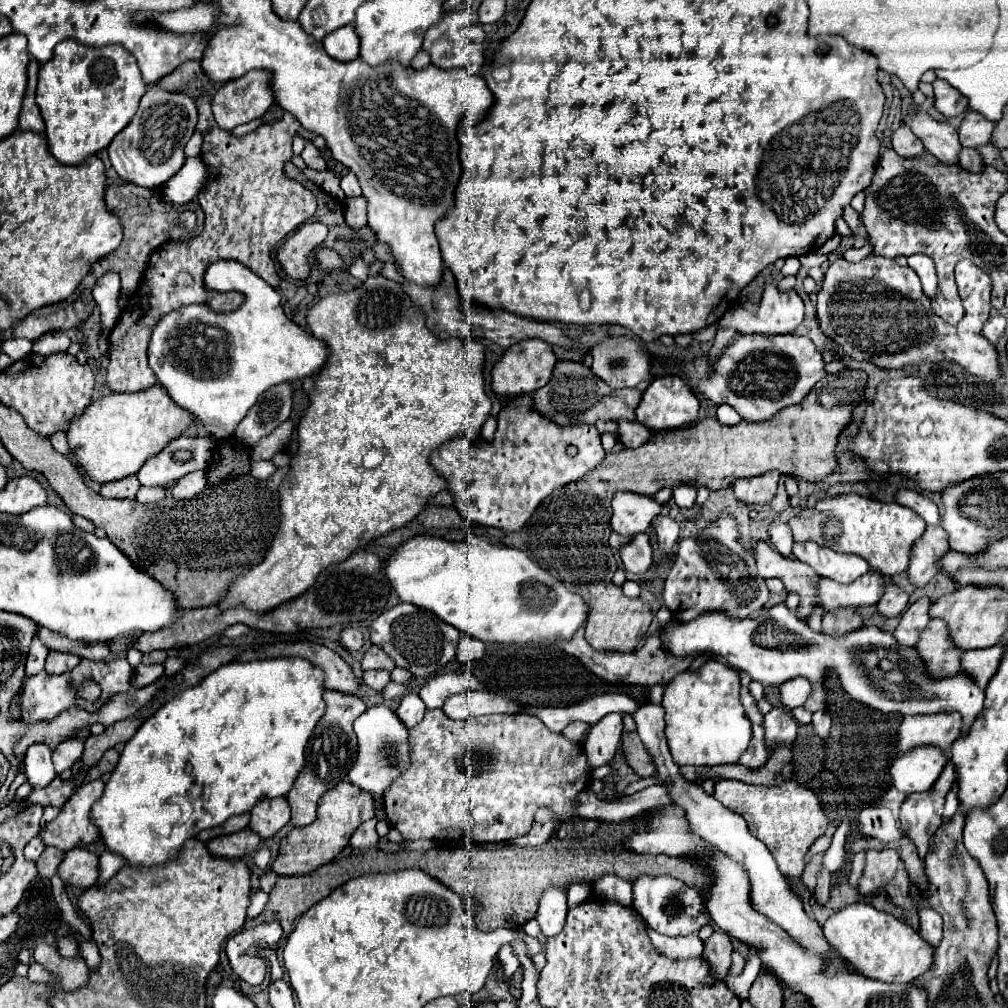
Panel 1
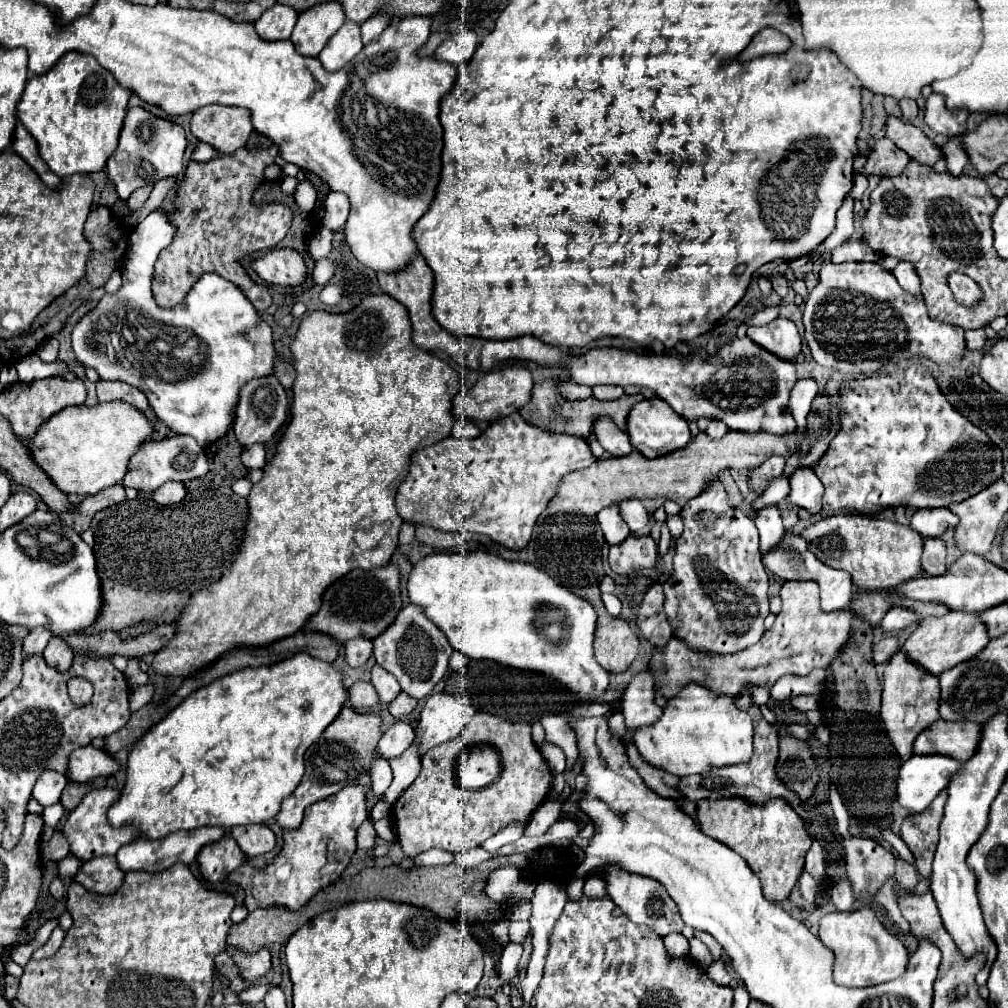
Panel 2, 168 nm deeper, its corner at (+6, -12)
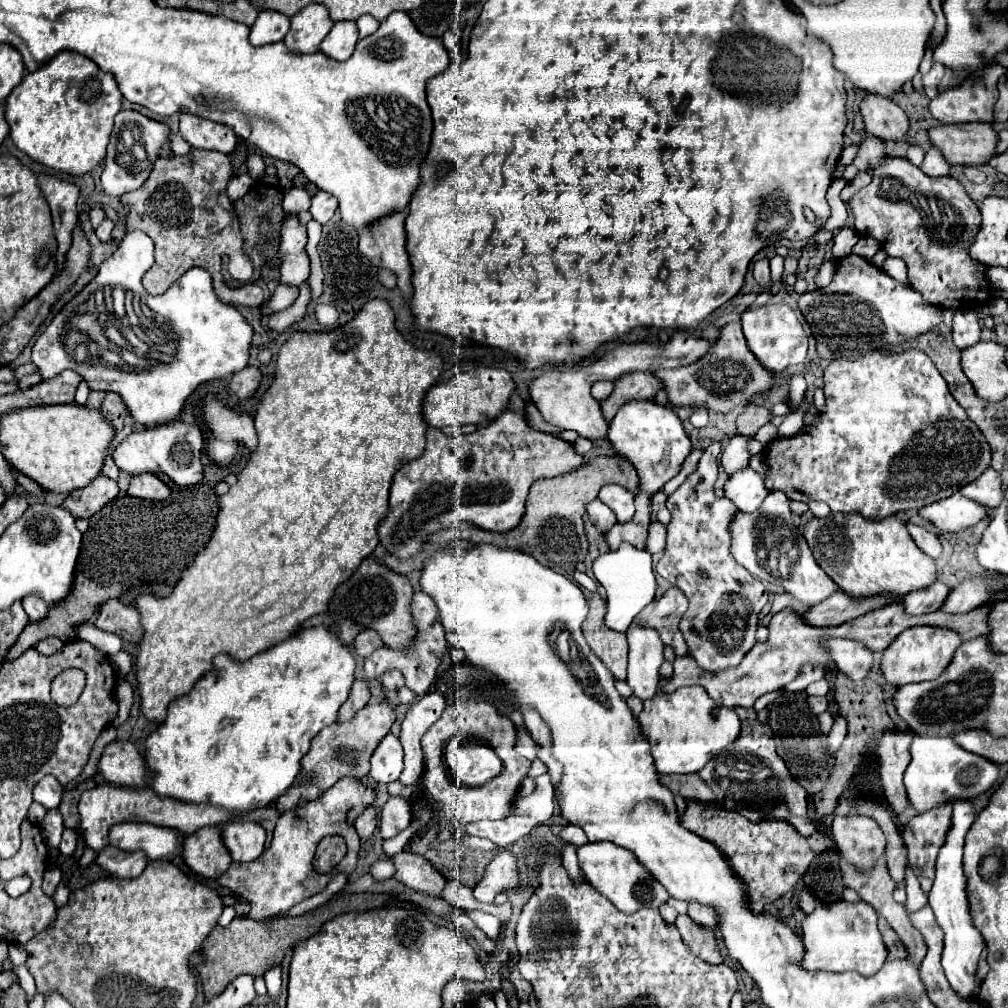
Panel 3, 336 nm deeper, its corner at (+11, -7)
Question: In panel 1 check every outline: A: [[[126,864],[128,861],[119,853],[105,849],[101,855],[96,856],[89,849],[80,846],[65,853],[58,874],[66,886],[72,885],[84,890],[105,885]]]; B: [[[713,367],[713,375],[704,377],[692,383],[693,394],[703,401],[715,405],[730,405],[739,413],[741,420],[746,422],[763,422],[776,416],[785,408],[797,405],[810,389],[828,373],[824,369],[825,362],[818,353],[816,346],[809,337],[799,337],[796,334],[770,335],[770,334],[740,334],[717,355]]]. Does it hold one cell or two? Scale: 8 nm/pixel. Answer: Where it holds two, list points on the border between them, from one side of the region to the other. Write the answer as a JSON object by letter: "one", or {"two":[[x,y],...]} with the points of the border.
{"A":{"two":[[99,856],[99,874],[95,881],[96,885]]},"B":"one"}

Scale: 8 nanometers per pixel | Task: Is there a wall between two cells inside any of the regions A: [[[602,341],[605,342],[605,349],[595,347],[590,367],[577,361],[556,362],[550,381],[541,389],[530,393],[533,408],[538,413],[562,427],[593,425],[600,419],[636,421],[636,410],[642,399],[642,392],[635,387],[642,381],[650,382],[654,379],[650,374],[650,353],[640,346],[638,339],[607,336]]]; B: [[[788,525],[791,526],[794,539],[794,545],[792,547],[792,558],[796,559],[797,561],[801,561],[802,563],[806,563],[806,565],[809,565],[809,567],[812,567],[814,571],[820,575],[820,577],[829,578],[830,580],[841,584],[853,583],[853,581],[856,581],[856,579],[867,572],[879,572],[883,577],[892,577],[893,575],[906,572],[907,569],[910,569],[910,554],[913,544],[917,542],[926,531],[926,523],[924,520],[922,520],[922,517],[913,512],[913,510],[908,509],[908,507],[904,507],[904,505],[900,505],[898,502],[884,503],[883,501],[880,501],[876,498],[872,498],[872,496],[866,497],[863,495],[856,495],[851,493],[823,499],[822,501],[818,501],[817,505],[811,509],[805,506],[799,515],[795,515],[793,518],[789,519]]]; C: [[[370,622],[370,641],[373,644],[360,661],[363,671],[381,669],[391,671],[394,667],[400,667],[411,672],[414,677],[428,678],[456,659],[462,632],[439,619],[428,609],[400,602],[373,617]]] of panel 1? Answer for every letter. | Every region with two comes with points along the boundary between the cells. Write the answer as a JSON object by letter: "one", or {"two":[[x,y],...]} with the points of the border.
{"A":{"two":[[591,367],[612,388],[634,388]]},"B":{"two":[[794,542],[812,540],[838,552],[858,555],[868,565],[870,571]]},"C":{"two":[[373,644],[382,648],[392,658],[396,666]]}}

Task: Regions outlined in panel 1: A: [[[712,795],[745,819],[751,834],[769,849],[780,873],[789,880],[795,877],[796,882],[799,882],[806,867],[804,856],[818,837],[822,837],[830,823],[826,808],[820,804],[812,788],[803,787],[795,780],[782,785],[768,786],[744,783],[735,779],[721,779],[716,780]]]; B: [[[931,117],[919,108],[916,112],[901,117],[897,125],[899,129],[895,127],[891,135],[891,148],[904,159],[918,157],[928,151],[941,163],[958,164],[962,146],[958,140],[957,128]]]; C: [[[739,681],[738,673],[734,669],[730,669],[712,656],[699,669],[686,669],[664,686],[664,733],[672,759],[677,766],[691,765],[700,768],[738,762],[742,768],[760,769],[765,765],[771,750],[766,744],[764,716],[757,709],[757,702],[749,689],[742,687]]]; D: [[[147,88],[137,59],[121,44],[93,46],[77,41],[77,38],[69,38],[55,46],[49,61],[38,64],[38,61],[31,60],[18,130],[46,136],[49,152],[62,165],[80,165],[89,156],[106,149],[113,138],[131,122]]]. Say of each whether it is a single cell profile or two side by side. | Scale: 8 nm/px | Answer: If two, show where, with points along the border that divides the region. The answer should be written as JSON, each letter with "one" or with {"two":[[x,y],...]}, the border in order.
{"A":"one","B":{"two":[[900,123],[903,123],[920,140],[926,150]]},"C":{"two":[[742,687],[739,690],[739,698],[751,721],[752,737],[738,761]]},"D":{"two":[[40,64],[34,100],[44,124],[43,132],[45,135]]}}

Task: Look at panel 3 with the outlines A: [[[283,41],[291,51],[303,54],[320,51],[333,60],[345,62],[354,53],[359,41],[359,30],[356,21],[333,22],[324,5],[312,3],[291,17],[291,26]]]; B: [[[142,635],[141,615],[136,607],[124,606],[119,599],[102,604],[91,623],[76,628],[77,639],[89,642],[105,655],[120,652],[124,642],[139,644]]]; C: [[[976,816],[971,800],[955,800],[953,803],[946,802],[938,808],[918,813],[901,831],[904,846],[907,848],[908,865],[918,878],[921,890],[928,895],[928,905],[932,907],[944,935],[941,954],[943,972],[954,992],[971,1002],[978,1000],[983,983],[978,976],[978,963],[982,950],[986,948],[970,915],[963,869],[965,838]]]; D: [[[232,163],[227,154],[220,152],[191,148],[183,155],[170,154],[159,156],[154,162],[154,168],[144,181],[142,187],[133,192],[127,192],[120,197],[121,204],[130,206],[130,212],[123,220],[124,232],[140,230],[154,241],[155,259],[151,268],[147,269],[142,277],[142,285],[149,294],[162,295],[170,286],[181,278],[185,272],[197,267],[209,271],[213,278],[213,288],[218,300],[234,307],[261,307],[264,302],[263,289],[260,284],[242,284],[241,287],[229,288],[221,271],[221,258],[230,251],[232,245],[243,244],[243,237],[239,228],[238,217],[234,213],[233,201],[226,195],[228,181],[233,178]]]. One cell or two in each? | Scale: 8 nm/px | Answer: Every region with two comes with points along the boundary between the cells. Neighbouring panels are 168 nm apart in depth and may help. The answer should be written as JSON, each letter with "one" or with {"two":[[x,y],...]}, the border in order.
{"A":{"two":[[335,22],[319,43],[319,50]]},"B":{"two":[[91,622],[105,631],[117,634],[124,641]]},"C":{"two":[[953,803],[950,827],[937,853],[934,878],[928,895]]},"D":"one"}

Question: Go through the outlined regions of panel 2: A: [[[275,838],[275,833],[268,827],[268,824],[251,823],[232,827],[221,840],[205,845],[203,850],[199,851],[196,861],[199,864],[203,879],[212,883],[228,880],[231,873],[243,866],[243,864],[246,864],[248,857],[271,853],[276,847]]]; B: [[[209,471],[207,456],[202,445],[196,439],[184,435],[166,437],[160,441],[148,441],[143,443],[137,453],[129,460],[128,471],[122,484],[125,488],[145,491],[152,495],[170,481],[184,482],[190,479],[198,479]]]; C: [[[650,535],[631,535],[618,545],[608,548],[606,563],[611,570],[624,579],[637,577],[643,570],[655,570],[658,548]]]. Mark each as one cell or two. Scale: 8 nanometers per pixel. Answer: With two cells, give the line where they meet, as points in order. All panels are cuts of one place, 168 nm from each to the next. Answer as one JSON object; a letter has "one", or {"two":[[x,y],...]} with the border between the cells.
{"A":{"two":[[229,831],[238,847],[247,857]]},"B":"one","C":"one"}

